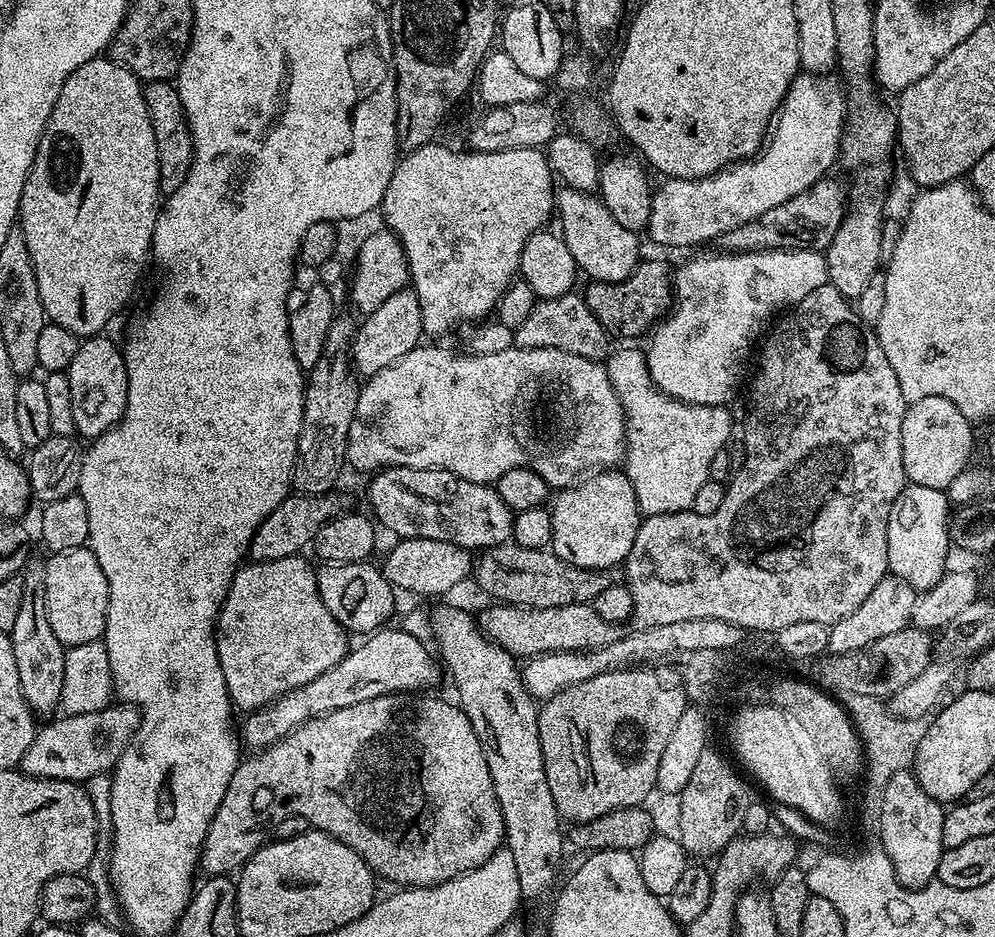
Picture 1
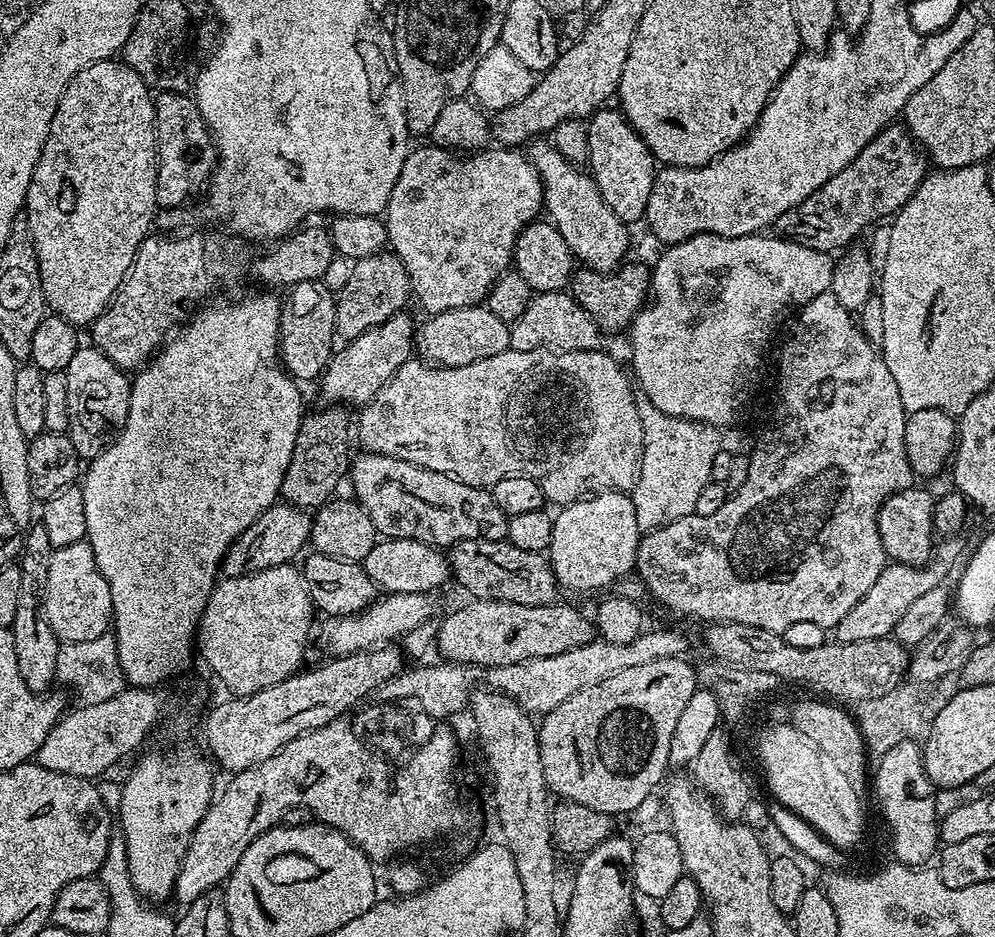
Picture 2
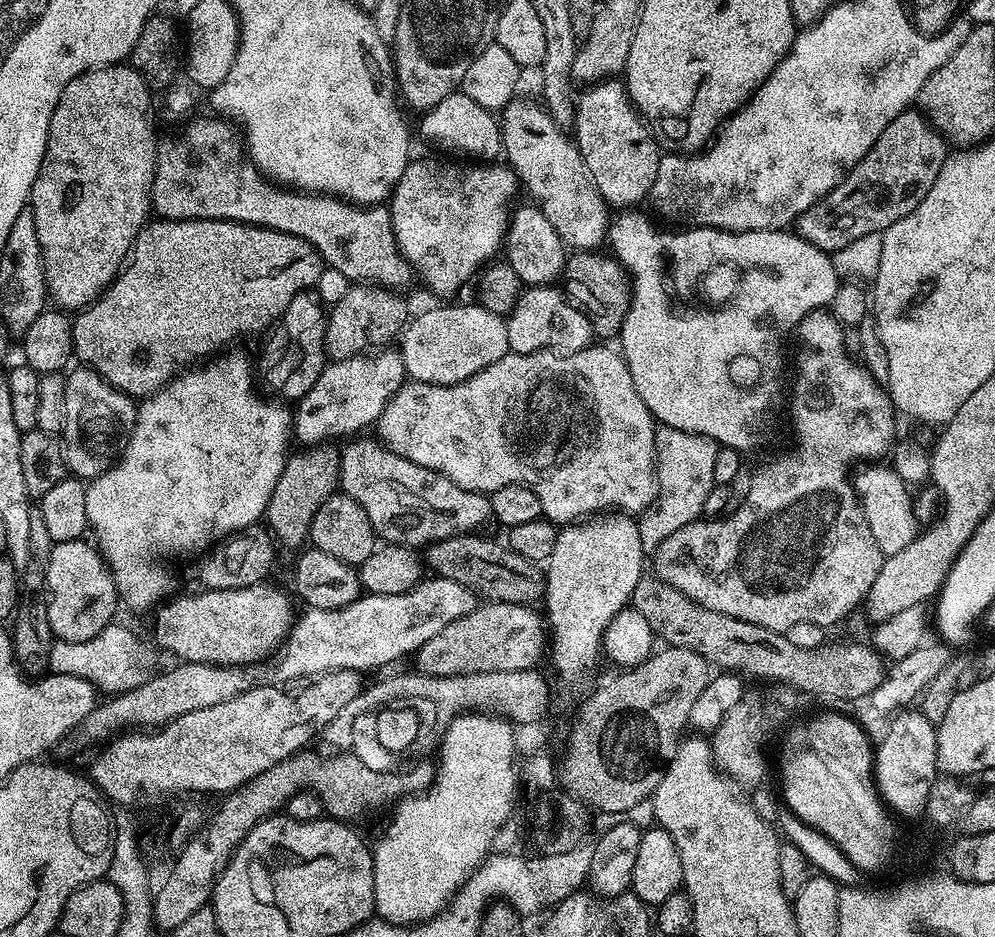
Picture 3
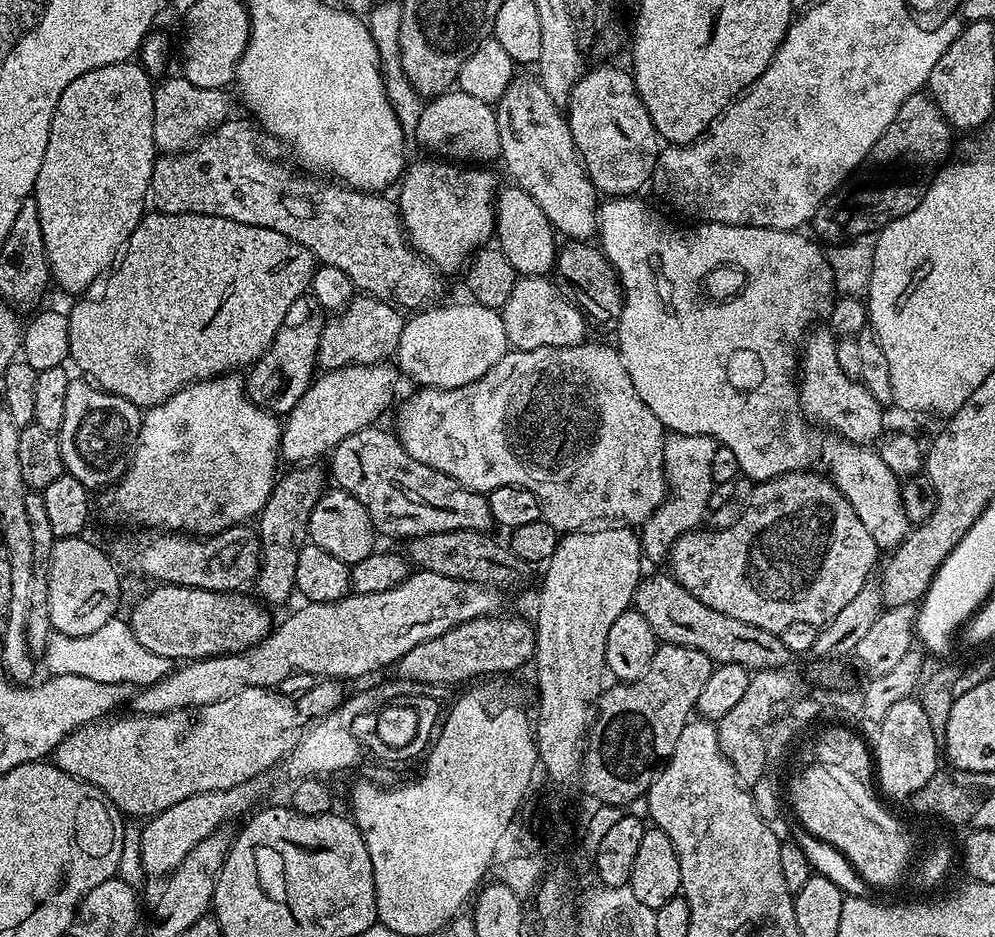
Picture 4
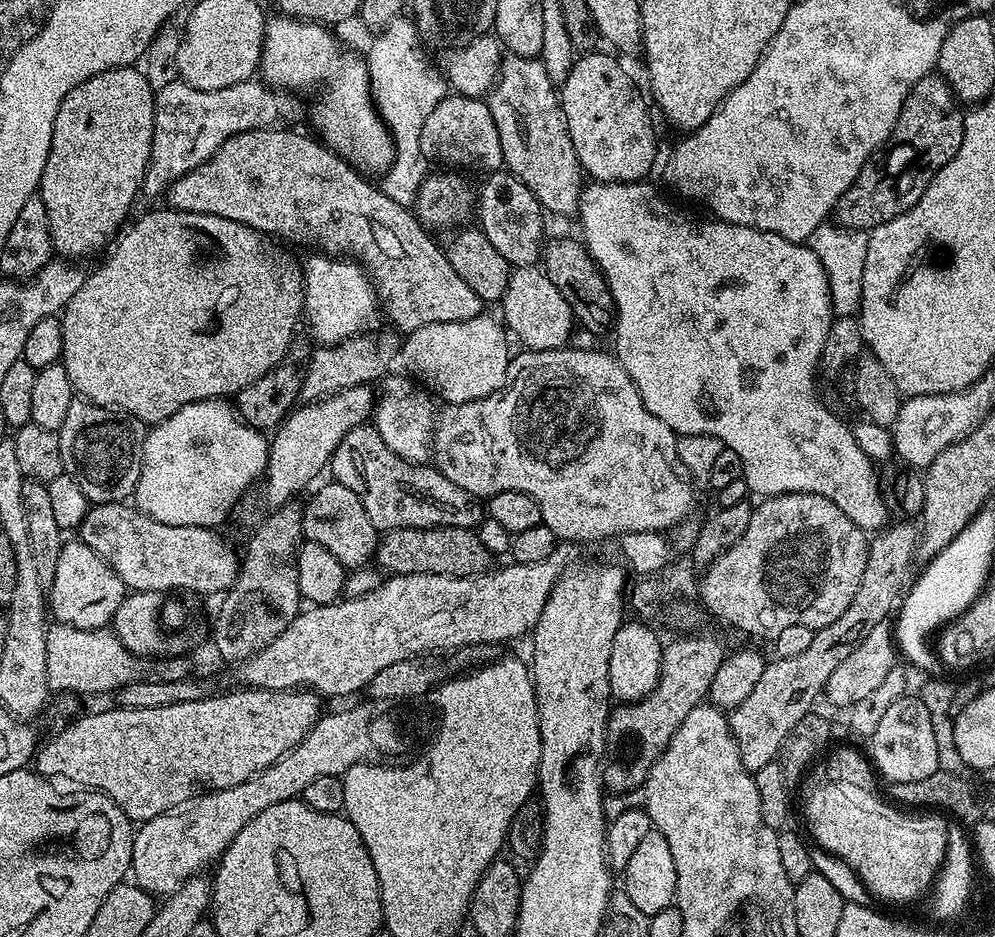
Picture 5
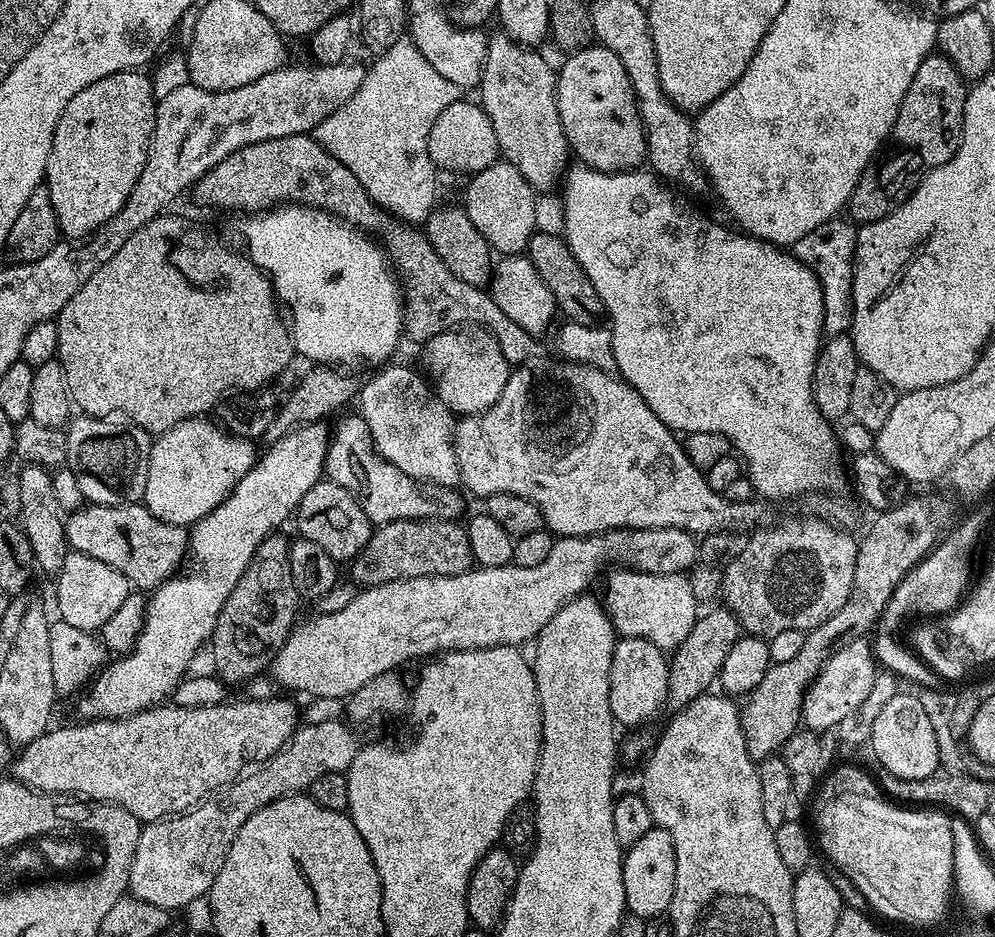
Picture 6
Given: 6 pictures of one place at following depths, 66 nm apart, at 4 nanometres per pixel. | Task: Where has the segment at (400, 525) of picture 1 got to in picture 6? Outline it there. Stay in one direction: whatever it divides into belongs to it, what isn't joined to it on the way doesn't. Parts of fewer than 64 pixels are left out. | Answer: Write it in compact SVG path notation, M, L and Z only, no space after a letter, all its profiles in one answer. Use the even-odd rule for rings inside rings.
M343 416L339 417L341 420L336 428L334 424L331 429L324 471L327 479L345 488L355 498L371 524L379 526L399 520L461 519L464 500L456 493L455 487L444 488L440 484L428 484L425 480L410 478L410 474L402 474L402 470L386 463L376 452L370 426L366 426L363 416Z

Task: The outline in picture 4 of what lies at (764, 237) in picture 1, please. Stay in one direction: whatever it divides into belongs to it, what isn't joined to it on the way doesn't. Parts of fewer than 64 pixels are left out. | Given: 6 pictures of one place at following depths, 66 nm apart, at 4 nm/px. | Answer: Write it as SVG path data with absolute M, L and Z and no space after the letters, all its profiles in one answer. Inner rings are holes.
M923 91L915 92L910 98L906 98L906 102L902 102L894 122L890 122L886 134L882 134L882 138L878 138L878 142L874 142L870 154L855 175L843 186L837 188L812 215L810 228L817 232L815 235L821 241L843 242L868 233L879 233L880 229L887 226L891 220L897 220L910 214L910 210L914 210L914 206L918 206L918 202L922 202L926 190L932 184L932 179L949 159L950 153L953 151L952 135L954 135L952 125L937 108L931 96Z

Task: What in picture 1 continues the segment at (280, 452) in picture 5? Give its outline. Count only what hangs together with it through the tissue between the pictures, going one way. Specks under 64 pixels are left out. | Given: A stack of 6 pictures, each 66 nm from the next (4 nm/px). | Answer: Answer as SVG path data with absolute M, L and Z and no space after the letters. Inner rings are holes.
M411 287L398 290L398 294L388 298L378 310L367 313L359 321L350 357L355 371L367 378L378 374L380 370L386 370L386 366L398 362L403 356L410 354L410 350L417 348L421 343L420 336L424 335L422 306L418 306L418 294Z

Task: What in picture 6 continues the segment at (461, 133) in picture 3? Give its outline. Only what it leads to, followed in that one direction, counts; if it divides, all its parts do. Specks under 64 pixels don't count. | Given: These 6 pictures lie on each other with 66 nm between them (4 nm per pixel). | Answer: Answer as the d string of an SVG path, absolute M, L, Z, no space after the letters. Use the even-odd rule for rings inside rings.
M458 98L434 122L428 135L428 153L437 169L444 172L468 172L475 174L486 170L496 163L501 155L498 138L494 134L494 126L479 103L472 104L464 98Z

